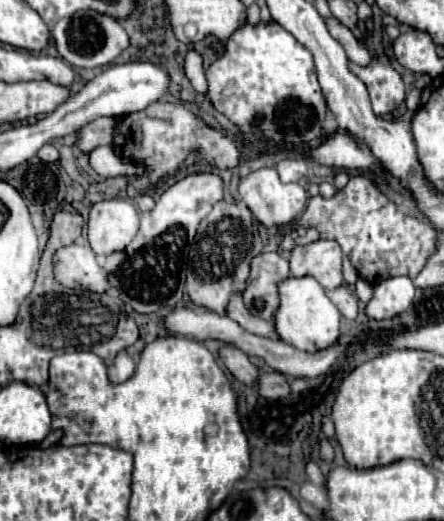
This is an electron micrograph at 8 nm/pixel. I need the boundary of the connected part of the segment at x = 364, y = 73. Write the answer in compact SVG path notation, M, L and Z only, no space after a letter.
M387 56L373 60L367 68L349 64L351 72L363 80L369 90L371 106L377 116L391 114L405 100L405 86L401 76L391 68Z

